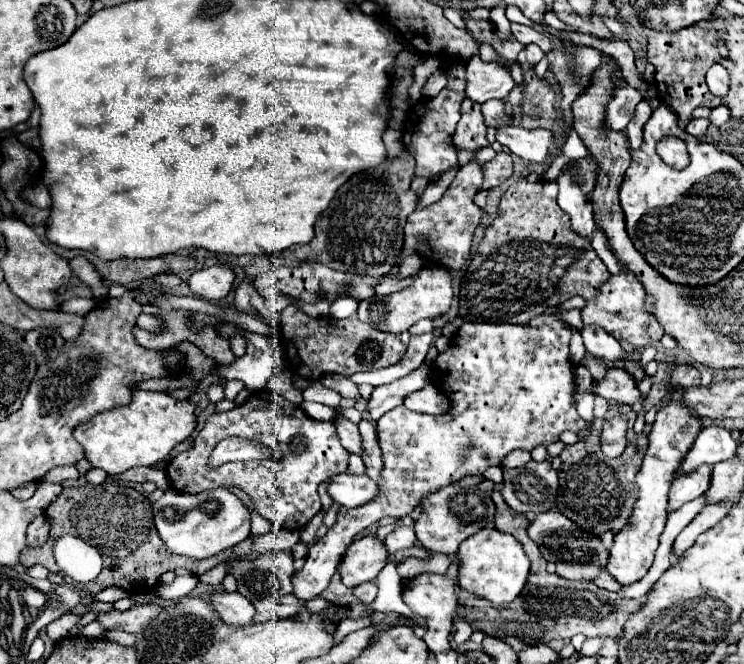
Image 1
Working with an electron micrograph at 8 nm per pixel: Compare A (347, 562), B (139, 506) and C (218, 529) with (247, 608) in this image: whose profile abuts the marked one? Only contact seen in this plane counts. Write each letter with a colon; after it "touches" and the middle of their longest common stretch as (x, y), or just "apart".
A: apart
B: apart
C: apart

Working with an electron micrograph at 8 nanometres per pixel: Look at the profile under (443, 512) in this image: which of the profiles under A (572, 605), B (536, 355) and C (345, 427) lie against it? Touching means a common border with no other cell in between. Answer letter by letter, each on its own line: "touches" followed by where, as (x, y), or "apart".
A: touches (494, 508)
B: touches (434, 491)
C: apart

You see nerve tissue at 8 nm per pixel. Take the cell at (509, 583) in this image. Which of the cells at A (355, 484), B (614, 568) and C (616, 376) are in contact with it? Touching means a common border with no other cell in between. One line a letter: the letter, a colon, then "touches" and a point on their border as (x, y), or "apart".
A: apart
B: apart
C: apart

